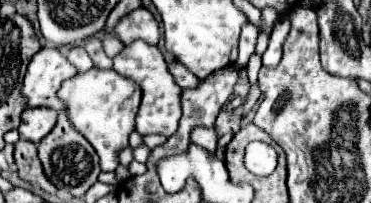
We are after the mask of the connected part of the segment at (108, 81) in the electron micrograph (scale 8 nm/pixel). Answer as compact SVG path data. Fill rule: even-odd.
M90 69L82 75L66 79L58 89L58 99L64 101L70 123L96 149L102 171L114 171L118 167L118 153L128 147L128 137L134 131L134 117L138 113L140 97L142 91L138 85L114 73L114 69Z

